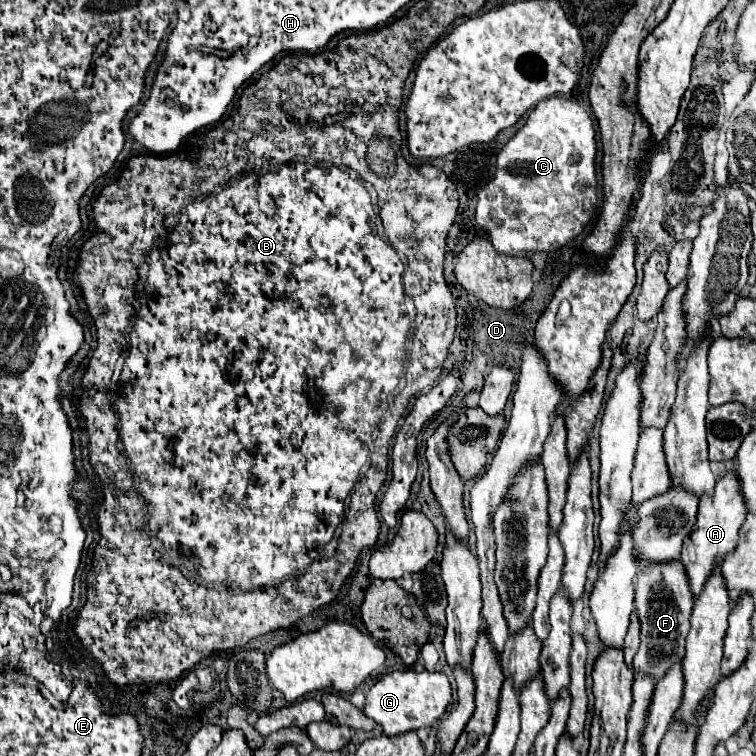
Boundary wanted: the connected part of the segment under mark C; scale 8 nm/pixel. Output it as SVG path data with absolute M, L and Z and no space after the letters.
M546 98L528 114L526 124L502 148L496 162L494 180L478 194L476 222L486 232L494 248L510 256L526 256L528 252L552 252L576 238L584 226L596 216L596 134L588 112L574 98Z

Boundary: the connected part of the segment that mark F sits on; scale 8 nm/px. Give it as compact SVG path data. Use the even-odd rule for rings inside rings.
M680 560L646 564L640 568L636 582L636 610L642 622L642 644L632 664L634 670L654 674L658 680L672 664L684 656L684 640L688 634L688 618L692 614L692 606L694 594Z

